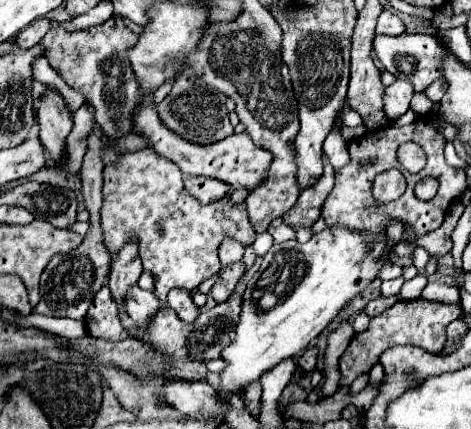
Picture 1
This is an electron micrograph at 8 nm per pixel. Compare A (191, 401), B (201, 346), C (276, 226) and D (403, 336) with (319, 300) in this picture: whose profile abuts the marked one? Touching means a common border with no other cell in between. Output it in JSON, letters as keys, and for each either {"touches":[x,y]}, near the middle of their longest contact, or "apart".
{"A":{"touches":[219,398]},"B":{"touches":[234,327]},"C":{"touches":[284,241]},"D":"apart"}

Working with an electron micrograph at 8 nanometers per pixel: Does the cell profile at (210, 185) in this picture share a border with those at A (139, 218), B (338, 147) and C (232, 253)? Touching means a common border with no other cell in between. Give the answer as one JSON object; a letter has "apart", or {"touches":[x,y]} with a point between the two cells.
{"A":{"touches":[196,198]},"B":"apart","C":"apart"}

